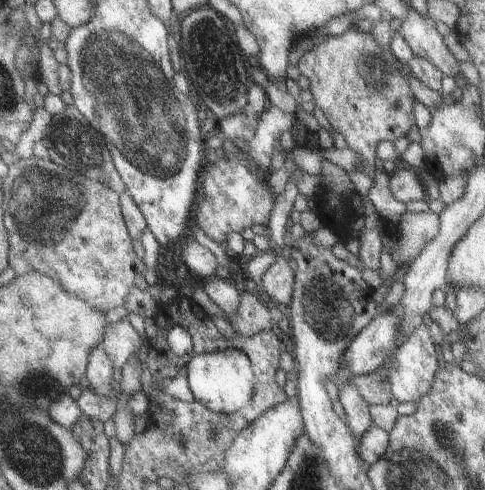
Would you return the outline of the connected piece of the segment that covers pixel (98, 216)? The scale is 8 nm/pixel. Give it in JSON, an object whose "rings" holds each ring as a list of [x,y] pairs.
{"rings":[[[40,140],[34,142],[32,148],[32,156],[19,159],[8,166],[5,176],[2,178],[2,207],[3,216],[2,223],[8,232],[8,266],[13,269],[16,276],[28,273],[29,271],[37,271],[42,275],[47,275],[58,281],[62,285],[62,289],[67,294],[75,298],[83,299],[89,306],[95,307],[102,313],[120,306],[127,294],[127,291],[134,285],[133,280],[137,274],[142,274],[144,270],[143,261],[135,255],[133,251],[132,238],[128,235],[118,203],[119,195],[105,186],[101,181],[85,178],[79,172],[67,170],[64,166],[51,162],[48,158],[48,148],[41,144]]]}

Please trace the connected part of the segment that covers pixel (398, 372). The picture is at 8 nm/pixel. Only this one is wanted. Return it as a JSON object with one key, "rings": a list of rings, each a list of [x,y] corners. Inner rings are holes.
{"rings":[[[423,324],[419,325],[412,333],[397,347],[393,354],[390,366],[388,367],[387,378],[390,384],[390,393],[398,402],[417,402],[424,394],[427,394],[436,372],[437,352],[430,342],[428,328]]]}

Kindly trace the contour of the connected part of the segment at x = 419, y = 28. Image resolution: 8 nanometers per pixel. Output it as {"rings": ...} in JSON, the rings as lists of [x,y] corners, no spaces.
{"rings":[[[410,7],[407,16],[399,21],[399,28],[395,31],[404,38],[414,55],[430,62],[443,77],[461,75],[459,62],[451,55],[435,29],[435,20],[419,15]]]}

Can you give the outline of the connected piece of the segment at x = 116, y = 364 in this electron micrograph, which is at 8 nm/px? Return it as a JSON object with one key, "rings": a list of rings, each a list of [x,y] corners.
{"rings":[[[128,318],[107,323],[103,327],[100,340],[105,354],[111,361],[112,368],[121,368],[130,355],[140,348],[141,342],[141,336],[131,326]]]}

